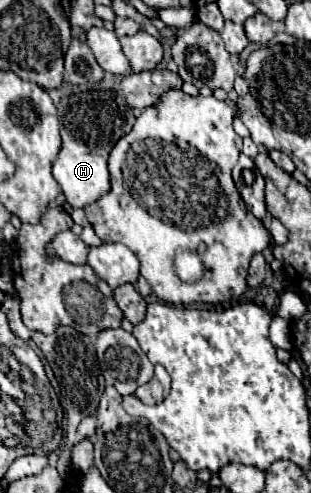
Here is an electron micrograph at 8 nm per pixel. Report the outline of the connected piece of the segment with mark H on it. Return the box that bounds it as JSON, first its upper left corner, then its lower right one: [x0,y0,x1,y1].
[53,90,133,208]

